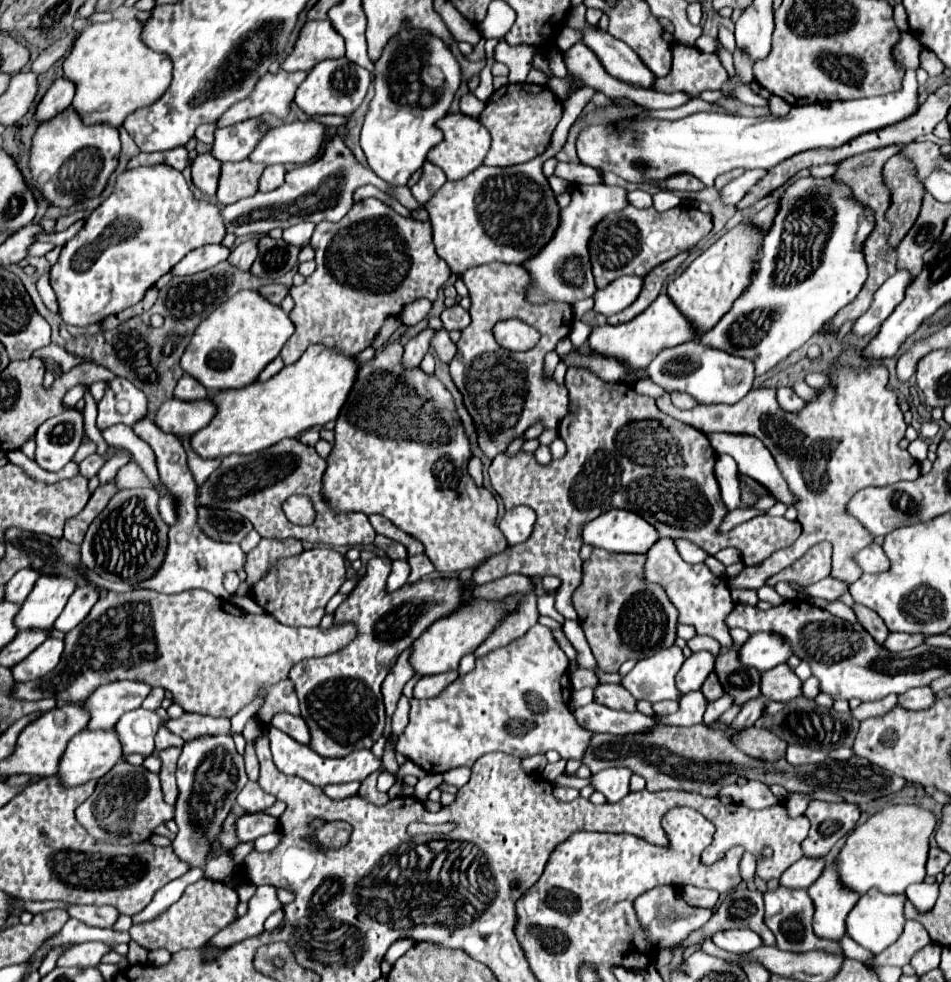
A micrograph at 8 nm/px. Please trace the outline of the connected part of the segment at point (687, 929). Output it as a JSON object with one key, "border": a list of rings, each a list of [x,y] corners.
{"border":[[[655,887],[653,891],[647,891],[645,895],[641,895],[635,903],[635,911],[637,917],[641,919],[643,927],[647,927],[649,937],[655,943],[679,943],[681,939],[685,939],[691,931],[697,931],[699,927],[703,927],[711,915],[713,909],[699,909],[699,907],[689,907],[677,889],[673,887]]]}

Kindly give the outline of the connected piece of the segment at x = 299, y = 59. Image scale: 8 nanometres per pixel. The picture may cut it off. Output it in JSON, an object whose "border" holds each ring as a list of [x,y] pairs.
{"border":[[[329,21],[305,23],[293,53],[283,61],[285,71],[311,71],[319,61],[345,57],[345,41]]]}

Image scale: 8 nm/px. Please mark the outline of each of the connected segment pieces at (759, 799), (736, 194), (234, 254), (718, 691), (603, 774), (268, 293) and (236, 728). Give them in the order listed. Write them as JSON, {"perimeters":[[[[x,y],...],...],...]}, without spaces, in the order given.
{"perimeters":[[[[749,781],[747,785],[739,787],[739,785],[727,785],[721,789],[718,797],[729,796],[733,801],[749,807],[749,809],[765,809],[765,807],[773,807],[777,805],[777,797],[773,797],[773,793],[757,781]]],[[[745,171],[741,177],[733,179],[725,187],[721,187],[719,189],[721,203],[723,205],[739,203],[745,197],[745,191],[749,191],[749,187],[753,187],[753,183],[757,183],[757,179],[761,179],[761,175],[765,175],[765,171]]],[[[251,237],[247,239],[245,243],[241,243],[239,247],[235,247],[229,255],[229,261],[239,267],[241,271],[249,271],[253,261],[257,259],[257,253],[259,253],[259,237]]],[[[711,673],[711,675],[705,679],[701,691],[703,691],[703,695],[705,695],[709,701],[715,701],[715,699],[719,699],[719,697],[723,695],[723,687],[721,687],[721,683],[719,683],[719,679],[717,679],[715,673]]],[[[611,767],[593,775],[595,791],[601,791],[609,803],[617,803],[629,793],[631,771],[625,767]]],[[[263,285],[263,287],[259,289],[259,293],[261,293],[265,299],[269,299],[271,303],[279,305],[279,303],[285,299],[285,295],[289,293],[289,289],[287,289],[285,285]]],[[[263,696],[255,698],[249,705],[243,707],[243,709],[230,719],[231,729],[229,734],[231,736],[234,736],[237,733],[242,733],[248,719],[255,715],[262,705],[263,699]]]]}

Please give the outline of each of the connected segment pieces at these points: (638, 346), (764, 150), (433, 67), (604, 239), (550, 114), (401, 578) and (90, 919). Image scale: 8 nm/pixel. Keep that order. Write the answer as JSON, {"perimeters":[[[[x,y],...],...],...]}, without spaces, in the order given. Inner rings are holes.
{"perimeters":[[[[661,293],[651,303],[649,309],[645,309],[641,315],[637,315],[629,323],[625,323],[625,325],[609,325],[607,323],[603,327],[595,327],[587,343],[597,353],[625,359],[633,367],[647,367],[649,359],[653,359],[653,355],[657,355],[657,351],[661,351],[661,347],[675,347],[675,345],[687,343],[689,339],[695,339],[697,331],[693,331],[693,329],[695,327],[691,325],[691,321],[673,305],[669,295]]],[[[907,69],[903,89],[893,95],[833,101],[829,107],[797,105],[791,107],[791,111],[783,117],[733,117],[701,111],[677,121],[641,117],[623,125],[620,131],[617,130],[619,120],[589,125],[583,127],[577,137],[577,155],[583,165],[611,171],[635,185],[653,185],[655,181],[665,181],[673,175],[687,173],[709,187],[713,186],[717,175],[727,173],[735,167],[769,169],[807,149],[845,145],[863,133],[905,119],[913,109],[917,109],[917,105],[915,69]],[[639,165],[643,169],[637,169]]],[[[401,31],[385,47],[381,59],[375,63],[375,97],[369,105],[365,125],[361,131],[361,149],[367,157],[371,171],[381,177],[389,187],[407,185],[409,177],[425,163],[427,153],[441,143],[443,135],[435,123],[447,115],[453,101],[453,93],[461,83],[461,69],[451,49],[427,31]]],[[[677,205],[665,213],[659,213],[653,207],[625,207],[623,211],[609,213],[597,223],[589,239],[589,255],[597,289],[607,287],[623,275],[645,277],[653,267],[673,259],[681,251],[693,249],[711,231],[711,227],[711,215],[701,215],[701,211],[689,205]]],[[[509,83],[493,91],[493,95],[485,103],[485,109],[479,115],[481,125],[485,125],[493,139],[483,165],[509,167],[535,159],[545,151],[545,147],[549,147],[551,133],[561,121],[561,115],[563,115],[561,99],[557,99],[557,95],[553,95],[547,89],[547,85]]],[[[393,561],[393,569],[387,577],[385,591],[393,593],[393,591],[401,589],[407,583],[407,577],[409,577],[409,563],[407,561]]],[[[71,905],[67,909],[67,913],[71,917],[77,917],[81,919],[83,923],[87,925],[93,925],[93,927],[103,927],[103,929],[109,929],[115,925],[117,917],[119,917],[119,911],[115,907],[109,907],[109,905],[103,905],[103,907],[93,907],[93,905]]]]}

